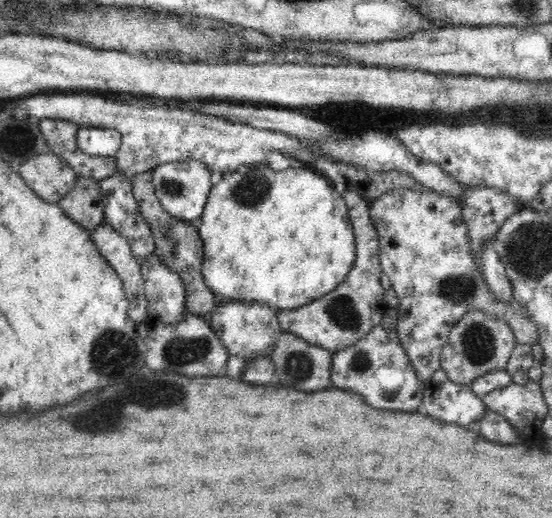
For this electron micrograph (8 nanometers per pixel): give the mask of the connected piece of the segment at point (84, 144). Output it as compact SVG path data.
M80 127L76 131L80 151L92 157L115 157L121 145L121 133L106 128Z

